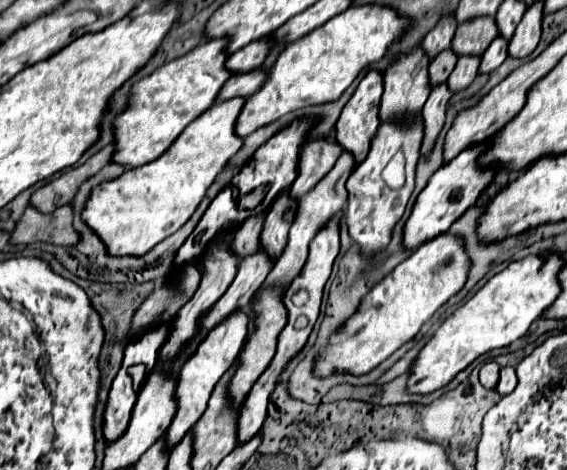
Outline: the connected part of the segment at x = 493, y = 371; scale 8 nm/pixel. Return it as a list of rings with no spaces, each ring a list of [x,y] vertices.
[[[487,362],[481,372],[479,372],[479,380],[485,388],[495,388],[497,386],[497,380],[499,380],[499,366],[495,362]]]

